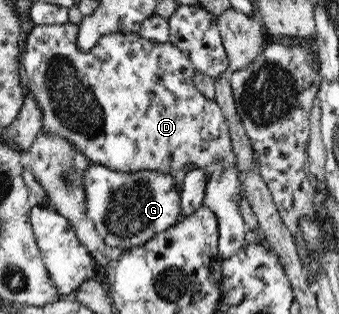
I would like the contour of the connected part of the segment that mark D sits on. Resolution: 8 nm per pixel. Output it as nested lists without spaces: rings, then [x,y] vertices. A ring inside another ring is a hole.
[[[70,21],[62,25],[54,24],[34,24],[31,31],[26,35],[24,41],[24,48],[21,54],[21,67],[22,67],[22,83],[28,86],[31,93],[34,93],[42,114],[44,114],[44,127],[43,130],[50,131],[54,134],[64,136],[78,146],[92,163],[103,165],[112,171],[122,171],[124,173],[136,173],[136,171],[155,171],[162,175],[174,175],[178,171],[194,171],[194,169],[203,169],[205,175],[205,190],[203,195],[203,205],[215,215],[219,231],[219,254],[225,260],[232,255],[236,255],[246,243],[247,227],[242,218],[242,199],[245,198],[245,191],[243,187],[243,177],[241,171],[236,165],[236,152],[232,147],[232,136],[230,136],[230,126],[228,120],[214,99],[208,99],[198,92],[194,84],[194,75],[197,69],[192,64],[192,60],[180,51],[176,45],[172,45],[169,41],[158,43],[151,39],[146,39],[140,32],[112,32],[100,36],[96,45],[91,51],[80,51],[76,47],[76,37],[78,33],[78,24]]]

